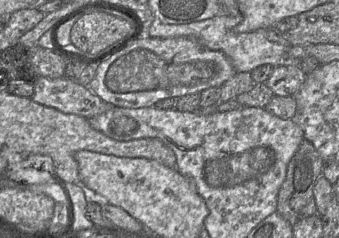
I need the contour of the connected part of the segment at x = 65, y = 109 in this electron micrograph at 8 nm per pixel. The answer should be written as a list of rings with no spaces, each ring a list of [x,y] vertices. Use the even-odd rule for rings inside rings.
[[[37,77],[33,83],[33,101],[66,114],[90,119],[114,106],[94,94],[89,87],[67,77]]]

